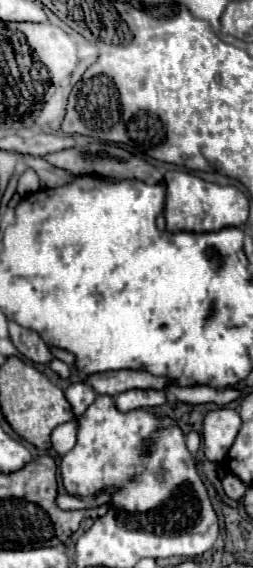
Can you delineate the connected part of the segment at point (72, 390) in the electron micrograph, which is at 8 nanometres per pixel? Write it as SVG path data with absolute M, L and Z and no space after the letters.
M75 382L75 384L71 384L65 390L65 398L69 400L75 416L79 418L85 412L85 408L89 408L93 404L97 394L95 394L95 390L87 382Z

